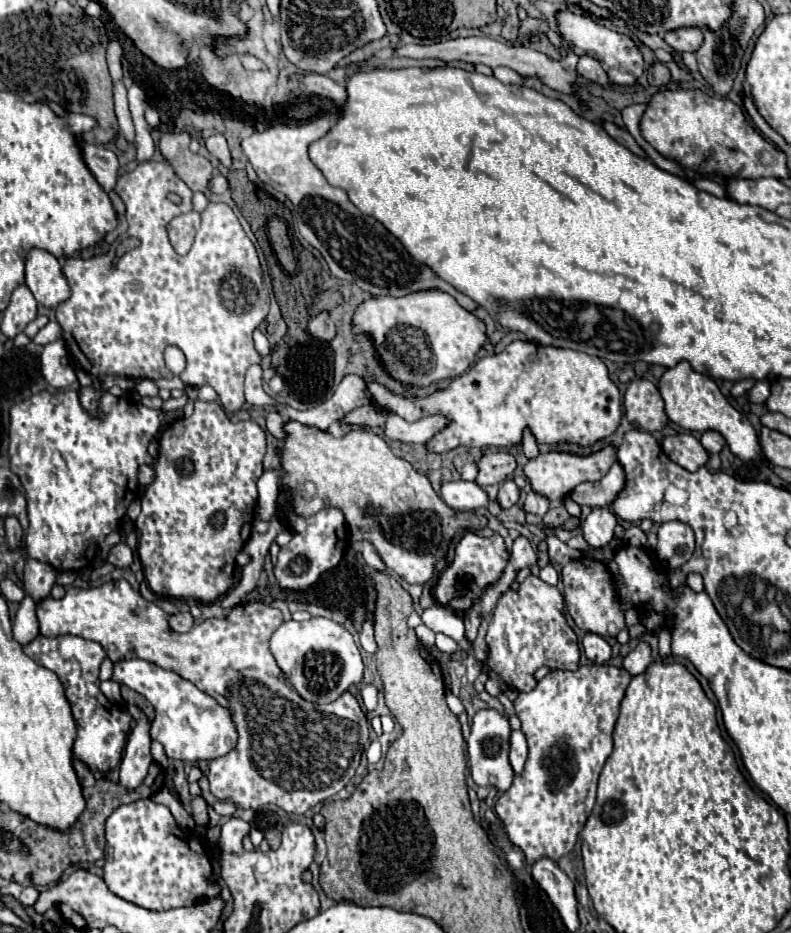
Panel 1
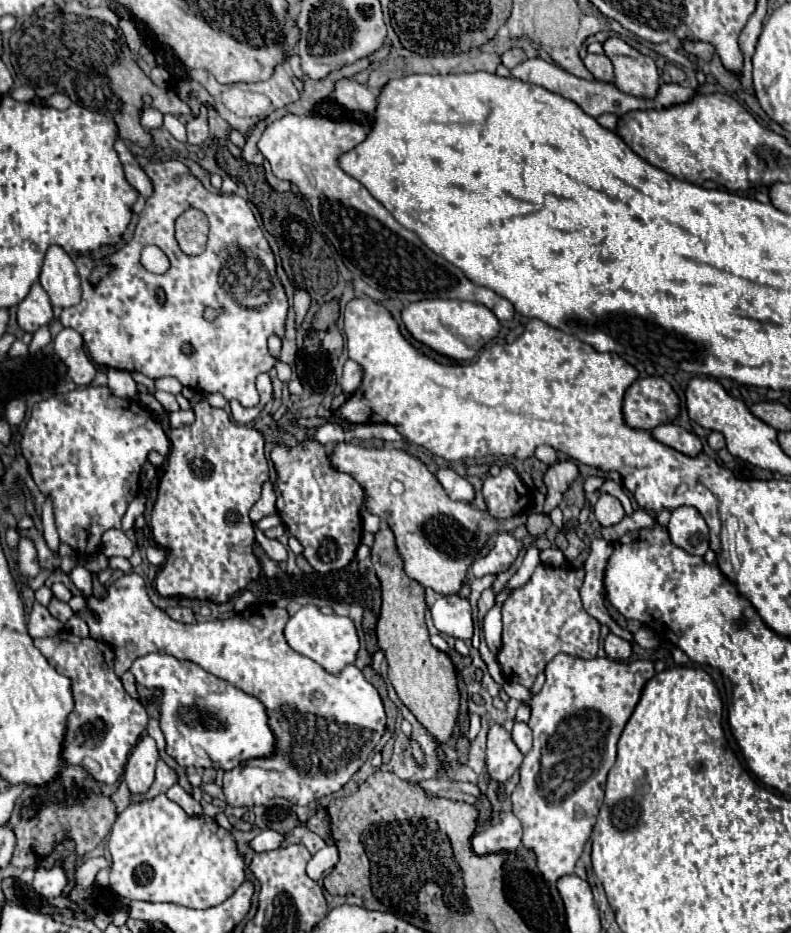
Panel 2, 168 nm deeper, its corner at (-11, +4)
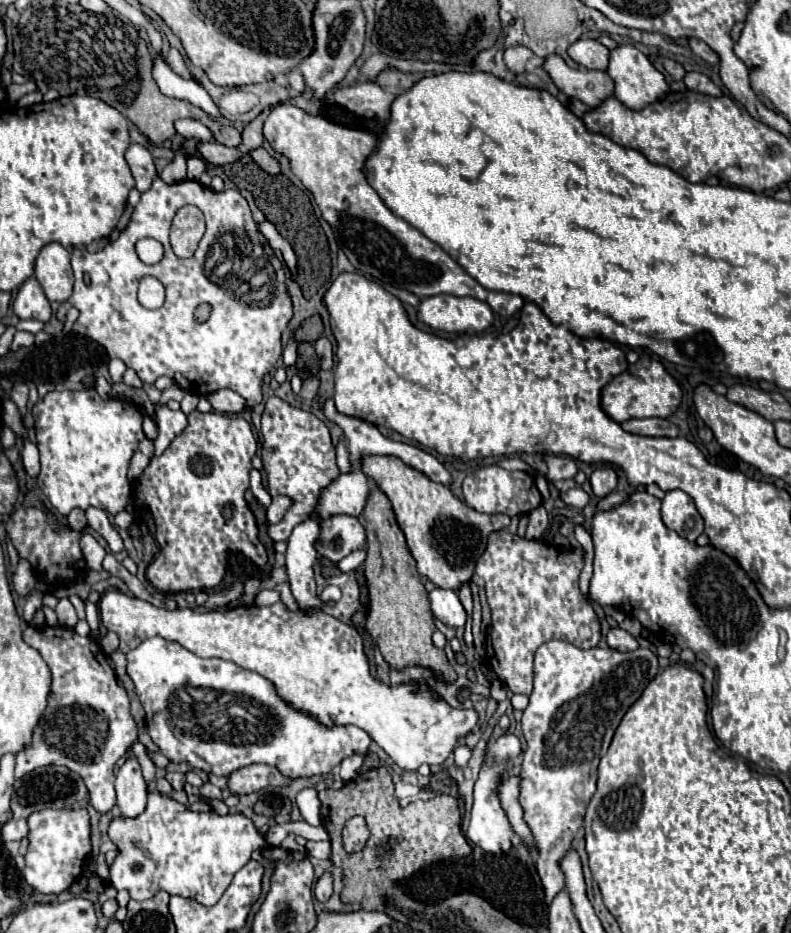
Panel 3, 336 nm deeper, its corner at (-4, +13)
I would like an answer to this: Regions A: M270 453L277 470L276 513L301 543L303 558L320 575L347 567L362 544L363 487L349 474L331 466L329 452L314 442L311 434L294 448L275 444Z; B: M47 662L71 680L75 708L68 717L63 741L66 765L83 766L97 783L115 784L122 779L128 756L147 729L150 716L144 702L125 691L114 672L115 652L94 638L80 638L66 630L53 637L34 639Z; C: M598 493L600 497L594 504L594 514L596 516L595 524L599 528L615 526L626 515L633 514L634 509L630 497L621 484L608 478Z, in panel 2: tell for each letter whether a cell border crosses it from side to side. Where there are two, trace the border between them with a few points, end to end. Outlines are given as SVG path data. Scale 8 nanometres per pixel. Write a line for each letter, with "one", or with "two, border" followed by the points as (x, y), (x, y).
A: one
B: one
C: two, border (600, 494), (607, 492), (613, 495), (626, 514)

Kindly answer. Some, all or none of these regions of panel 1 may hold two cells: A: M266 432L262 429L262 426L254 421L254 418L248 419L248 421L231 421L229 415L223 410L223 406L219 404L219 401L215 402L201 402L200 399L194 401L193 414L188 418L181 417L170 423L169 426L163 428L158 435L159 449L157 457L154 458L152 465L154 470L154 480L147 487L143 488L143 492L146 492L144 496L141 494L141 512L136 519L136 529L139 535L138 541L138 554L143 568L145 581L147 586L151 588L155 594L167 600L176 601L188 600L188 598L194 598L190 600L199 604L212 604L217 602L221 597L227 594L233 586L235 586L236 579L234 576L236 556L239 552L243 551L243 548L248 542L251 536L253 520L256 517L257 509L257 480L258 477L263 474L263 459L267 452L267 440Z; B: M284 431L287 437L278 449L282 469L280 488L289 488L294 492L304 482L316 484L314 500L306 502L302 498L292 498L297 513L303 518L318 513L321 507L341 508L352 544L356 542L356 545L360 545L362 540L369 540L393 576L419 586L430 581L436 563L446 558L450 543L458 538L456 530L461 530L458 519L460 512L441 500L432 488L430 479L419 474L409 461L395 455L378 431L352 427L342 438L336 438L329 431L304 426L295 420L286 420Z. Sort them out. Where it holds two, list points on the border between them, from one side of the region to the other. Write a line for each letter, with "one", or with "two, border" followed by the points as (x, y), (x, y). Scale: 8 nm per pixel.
A: one
B: one

